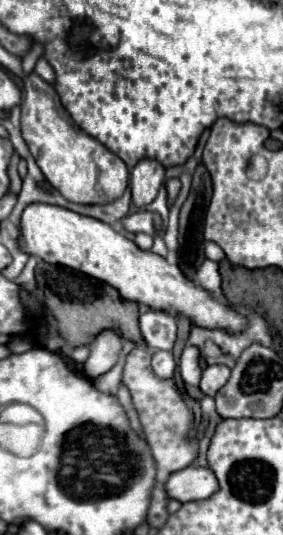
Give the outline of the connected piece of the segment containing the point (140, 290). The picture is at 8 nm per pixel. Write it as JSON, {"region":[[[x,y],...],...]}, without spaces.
{"region":[[[30,204],[22,214],[20,244],[22,250],[30,256],[38,256],[50,264],[62,264],[84,272],[114,286],[126,300],[146,304],[152,310],[186,316],[198,328],[218,328],[226,330],[228,334],[240,334],[248,326],[244,312],[236,310],[232,304],[216,300],[208,290],[186,278],[176,264],[168,264],[166,258],[138,248],[110,224],[104,224],[96,218],[80,216],[60,206]]]}

